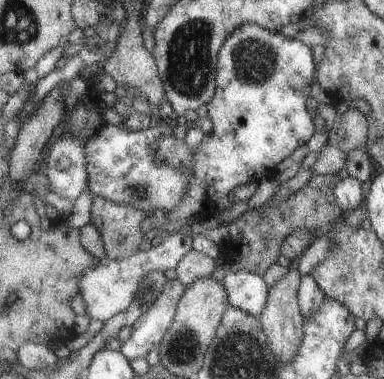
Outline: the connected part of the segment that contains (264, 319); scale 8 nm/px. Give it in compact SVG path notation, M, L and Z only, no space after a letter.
M292 262L288 268L285 268L285 274L278 278L271 287L267 288L266 303L263 305L262 311L257 315L261 330L267 339L268 349L280 361L293 360L302 337L302 317L296 299L300 278L301 275Z

